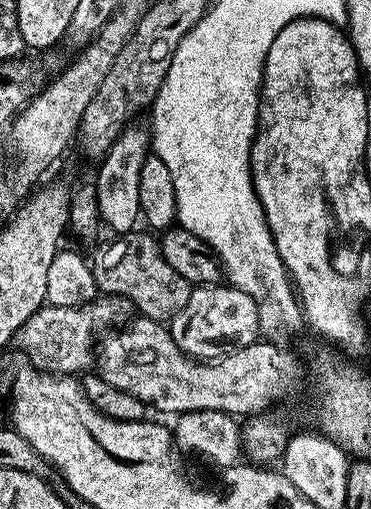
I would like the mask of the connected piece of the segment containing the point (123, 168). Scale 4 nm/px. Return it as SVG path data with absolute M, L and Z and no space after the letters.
M129 125L114 141L107 155L99 160L100 172L94 175L97 191L97 207L101 224L105 228L113 227L116 233L124 233L137 222L141 222L140 214L140 170L144 160L150 154L150 131L147 126Z

